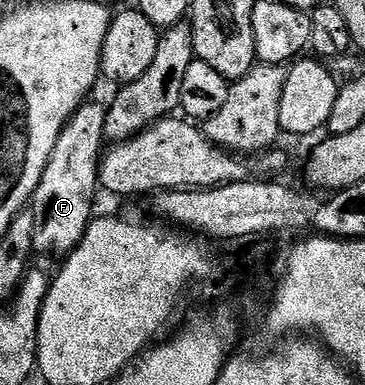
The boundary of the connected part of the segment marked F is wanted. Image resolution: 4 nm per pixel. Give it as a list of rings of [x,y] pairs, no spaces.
[[[85,102],[69,118],[67,125],[61,130],[61,138],[57,138],[57,146],[53,146],[53,154],[49,158],[49,166],[41,174],[41,182],[37,186],[30,212],[35,216],[34,251],[48,252],[51,256],[66,257],[81,242],[93,219],[91,203],[95,200],[95,192],[99,187],[99,162],[105,151],[105,118],[107,109],[101,103]]]

